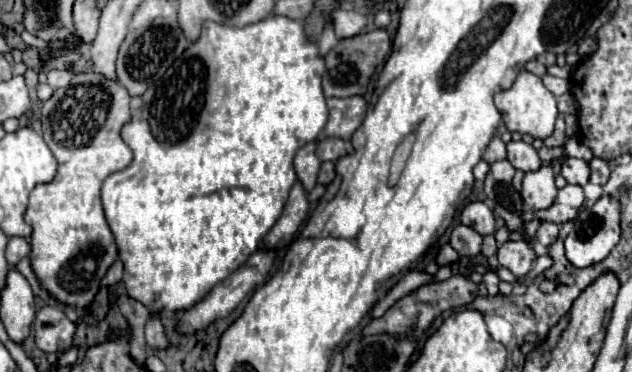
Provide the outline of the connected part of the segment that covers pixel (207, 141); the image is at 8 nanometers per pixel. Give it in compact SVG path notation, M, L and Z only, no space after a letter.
M266 16L260 22L248 24L248 26L226 26L218 22L204 22L200 38L190 44L180 58L174 60L174 64L164 74L162 82L148 88L144 92L144 108L138 112L136 118L132 118L128 124L122 126L120 136L128 144L128 148L134 152L134 160L128 168L110 174L102 184L102 206L106 214L106 222L116 238L120 260L124 262L124 284L128 294L142 302L150 310L186 310L198 300L202 300L210 288L224 278L228 278L232 272L236 272L262 244L264 236L272 228L272 224L278 220L286 200L288 192L296 182L296 174L292 168L292 160L296 150L306 146L308 142L316 140L322 132L328 110L326 110L326 96L322 92L322 76L326 72L326 62L320 56L318 42L308 38L306 24L302 20L292 20L288 16Z

